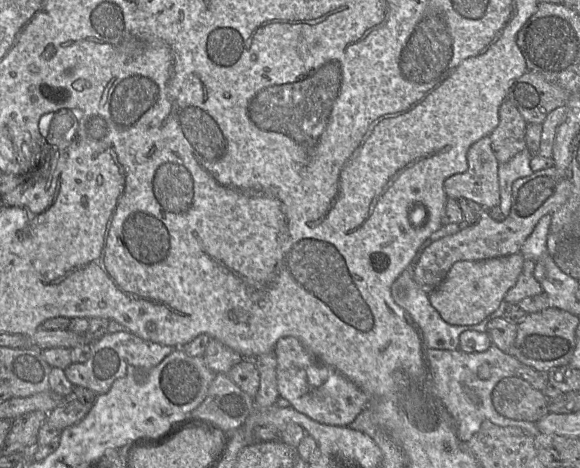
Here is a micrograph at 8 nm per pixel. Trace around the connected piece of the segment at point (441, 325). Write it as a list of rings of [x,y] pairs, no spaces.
[[[410,263],[410,265],[402,272],[402,274],[394,281],[391,286],[391,294],[394,301],[403,308],[416,323],[420,329],[424,340],[428,348],[440,349],[440,350],[456,350],[459,349],[459,336],[464,331],[486,331],[486,327],[489,321],[497,318],[503,317],[507,302],[503,300],[499,307],[487,316],[479,324],[473,325],[451,325],[445,322],[437,310],[431,305],[429,301],[428,294],[422,291],[418,285],[415,283],[413,278],[414,268],[416,263]]]

